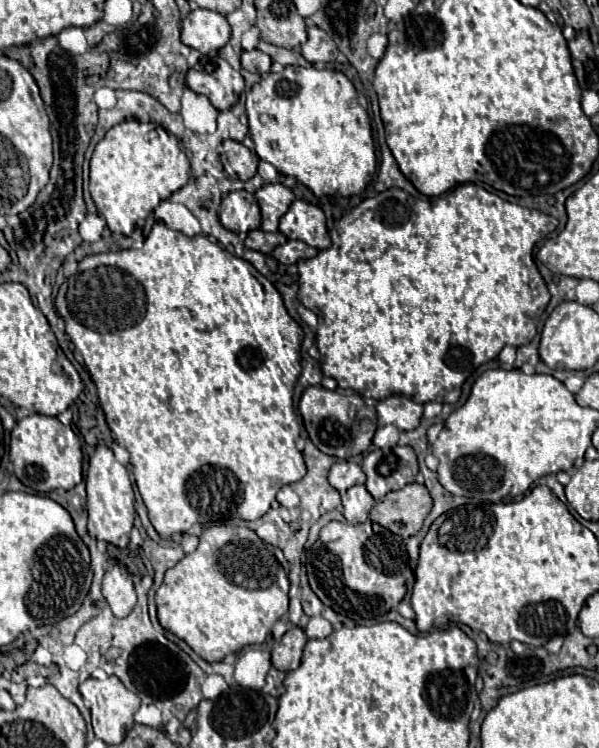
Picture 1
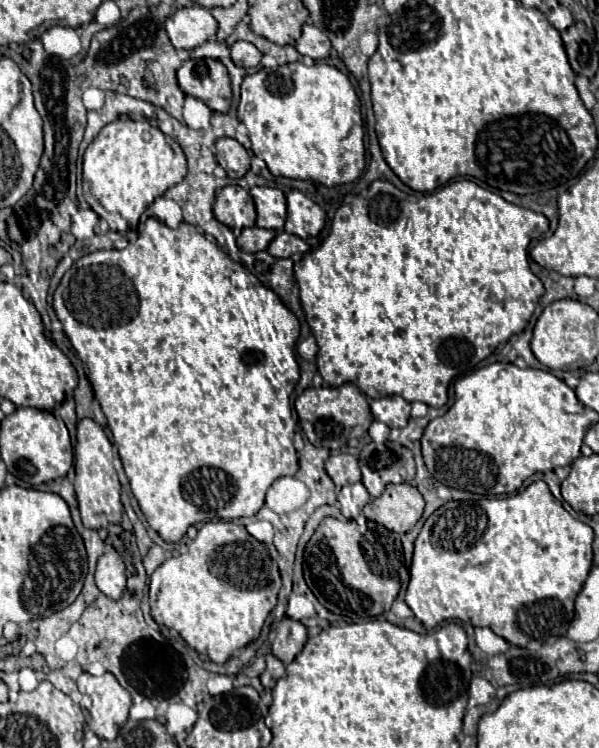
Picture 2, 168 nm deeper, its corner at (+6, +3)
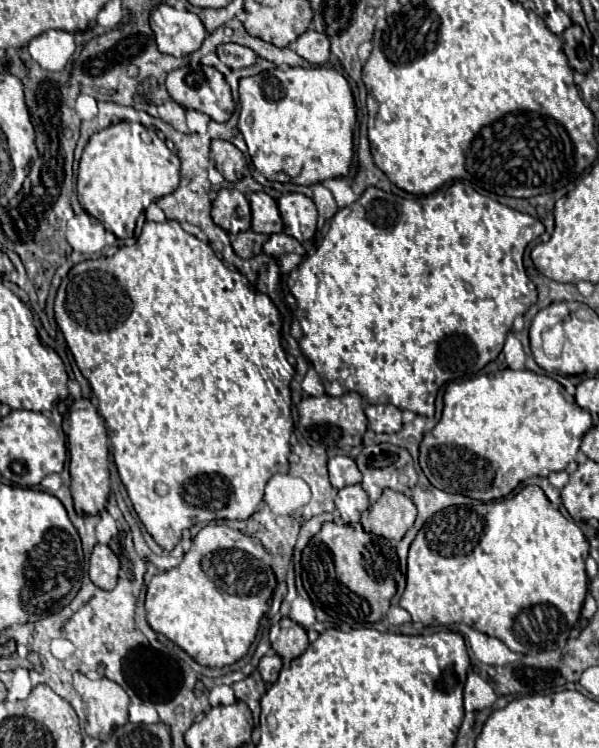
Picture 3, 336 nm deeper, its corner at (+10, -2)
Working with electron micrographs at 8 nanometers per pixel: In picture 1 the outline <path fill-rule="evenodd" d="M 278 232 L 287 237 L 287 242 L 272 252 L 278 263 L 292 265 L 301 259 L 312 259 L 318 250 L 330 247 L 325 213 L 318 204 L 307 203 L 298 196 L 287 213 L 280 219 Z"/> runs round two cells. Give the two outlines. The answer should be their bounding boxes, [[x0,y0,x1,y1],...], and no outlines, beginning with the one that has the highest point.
[[278,196,331,250],[272,240,318,265]]

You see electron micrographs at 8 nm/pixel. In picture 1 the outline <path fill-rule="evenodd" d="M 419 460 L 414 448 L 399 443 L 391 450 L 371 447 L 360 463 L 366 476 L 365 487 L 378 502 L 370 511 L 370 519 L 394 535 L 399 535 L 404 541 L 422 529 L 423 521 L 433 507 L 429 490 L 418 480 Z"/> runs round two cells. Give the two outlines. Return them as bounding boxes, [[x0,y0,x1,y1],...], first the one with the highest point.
[[360,443,419,502],[370,480,432,541]]

